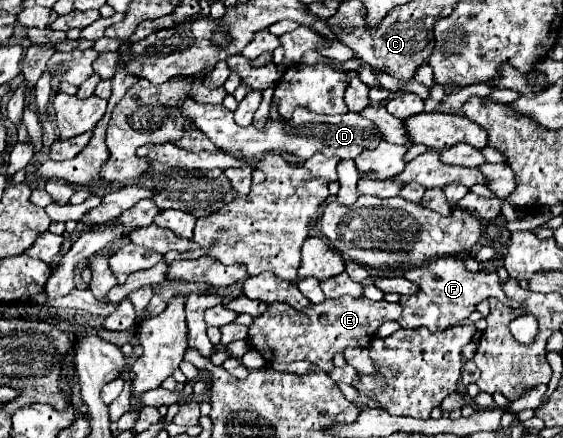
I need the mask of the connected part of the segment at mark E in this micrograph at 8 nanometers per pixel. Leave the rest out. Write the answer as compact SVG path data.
M350 295L324 299L320 305L310 305L302 311L296 311L288 303L272 303L260 317L254 319L248 341L268 363L310 361L322 371L330 371L334 367L332 357L336 353L342 353L344 347L368 347L378 327L386 321L396 321L400 313L400 303L374 303L364 297L354 299Z

